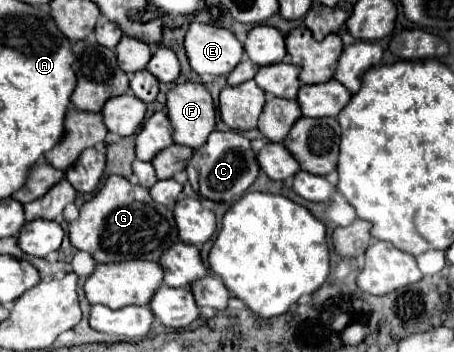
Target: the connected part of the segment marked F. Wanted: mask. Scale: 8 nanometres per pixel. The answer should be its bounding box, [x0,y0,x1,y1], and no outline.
[167,83,215,149]

